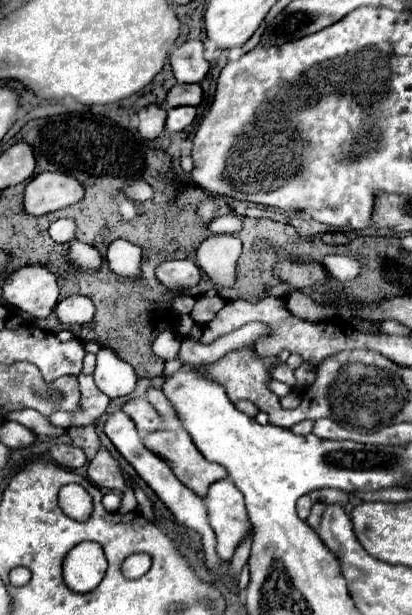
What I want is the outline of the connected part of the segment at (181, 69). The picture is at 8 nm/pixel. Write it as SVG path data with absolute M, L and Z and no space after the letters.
M188 40L178 46L172 56L172 72L178 82L200 82L208 72L208 62L204 60L204 44L202 40Z

